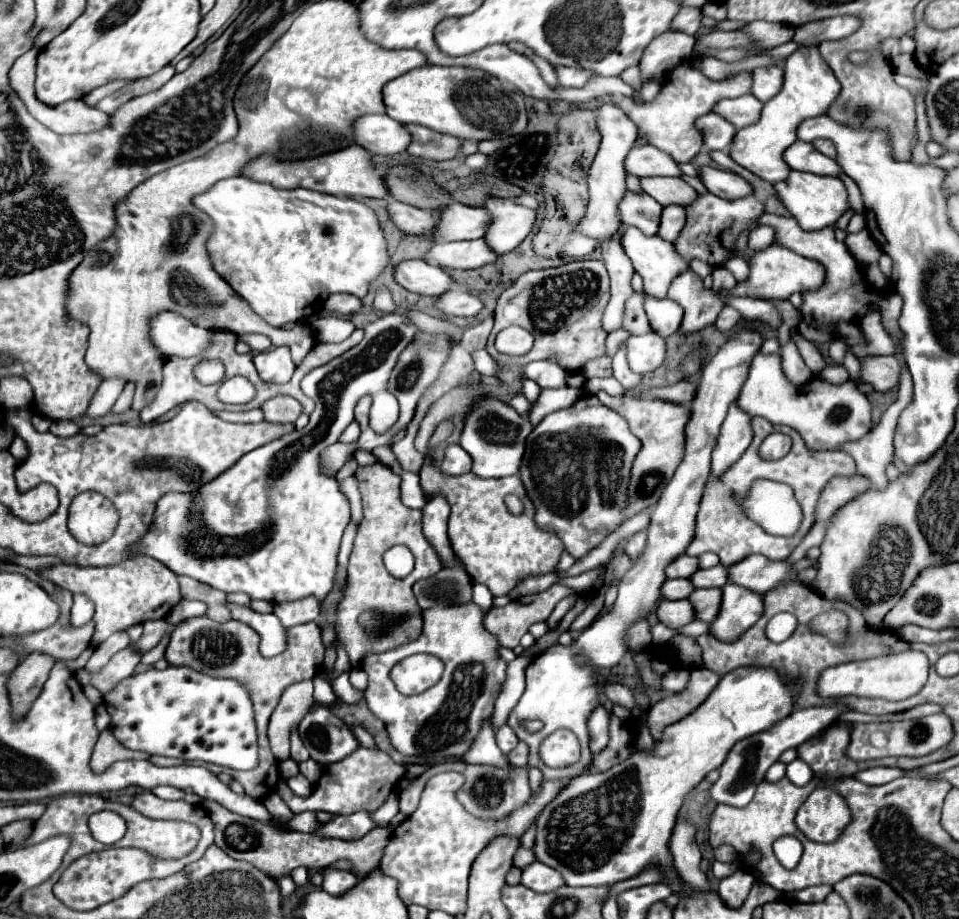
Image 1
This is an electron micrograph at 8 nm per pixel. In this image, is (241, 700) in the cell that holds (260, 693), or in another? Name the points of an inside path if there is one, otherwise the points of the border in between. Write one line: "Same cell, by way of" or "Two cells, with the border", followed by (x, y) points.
Two cells, with the border (196, 671), (211, 674), (218, 678), (236, 679), (248, 687), (254, 707), (254, 718), (258, 735), (258, 752)

